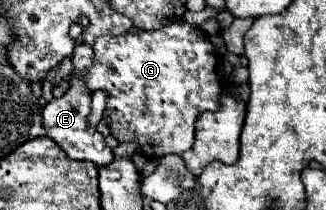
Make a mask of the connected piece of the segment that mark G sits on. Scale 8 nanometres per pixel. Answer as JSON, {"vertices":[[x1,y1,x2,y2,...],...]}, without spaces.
{"vertices":[[181,20,153,32,97,38,93,44,93,74,91,68,87,68,81,72,81,78,91,92,107,92,103,118,107,120,111,134,119,142,137,142,139,154,145,154,149,160,189,150,195,138,197,116,205,110,219,108,221,84,213,68,213,44,201,28,193,28]]}

